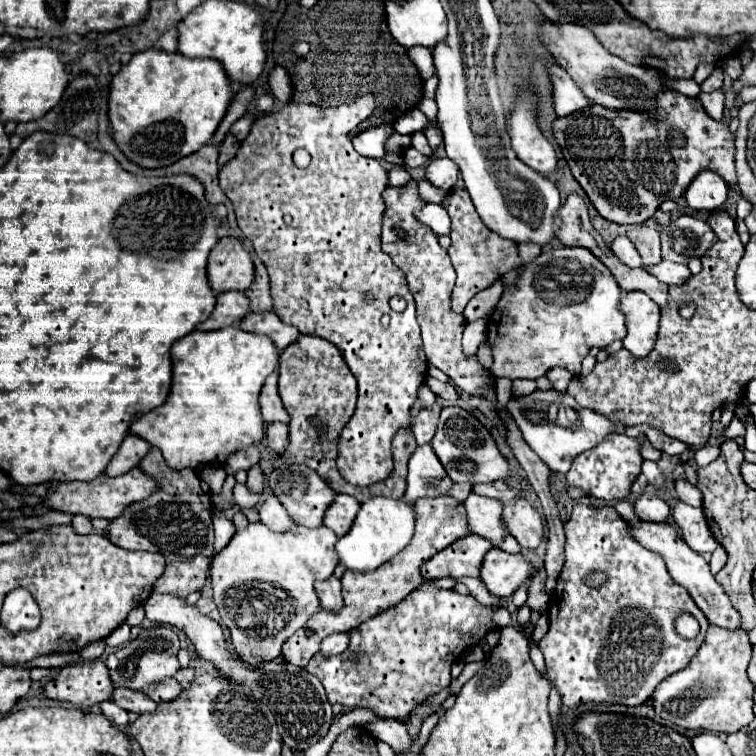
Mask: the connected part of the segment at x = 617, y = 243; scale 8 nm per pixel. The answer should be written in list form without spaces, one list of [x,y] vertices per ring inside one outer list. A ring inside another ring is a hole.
[[[617,236],[617,238],[611,242],[611,252],[613,252],[623,264],[627,264],[629,268],[639,268],[639,266],[643,266],[643,264],[641,264],[641,256],[637,254],[633,242],[629,242],[627,236]]]

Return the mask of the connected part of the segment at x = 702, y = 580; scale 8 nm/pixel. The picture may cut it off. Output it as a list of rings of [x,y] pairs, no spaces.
[[[629,522],[629,534],[631,534],[633,540],[637,540],[643,548],[661,554],[661,558],[663,558],[665,564],[667,564],[667,570],[669,570],[671,578],[689,590],[689,594],[693,596],[695,604],[701,608],[701,612],[707,616],[707,620],[709,620],[711,624],[721,626],[721,628],[729,628],[729,630],[741,628],[741,624],[739,624],[741,618],[739,618],[737,610],[733,610],[727,594],[725,594],[725,592],[721,590],[721,586],[717,584],[715,576],[711,576],[709,564],[703,560],[703,556],[699,556],[697,552],[693,552],[693,550],[683,542],[683,538],[679,536],[679,532],[677,532],[675,526],[671,526],[669,522],[637,522],[637,524],[631,524],[631,522]]]

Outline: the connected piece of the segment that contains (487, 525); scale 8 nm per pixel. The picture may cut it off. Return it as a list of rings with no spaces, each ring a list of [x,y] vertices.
[[[469,494],[463,502],[467,510],[469,532],[489,540],[495,548],[501,548],[511,554],[521,554],[521,546],[511,534],[505,534],[501,526],[501,504],[497,500],[489,500],[485,496]]]

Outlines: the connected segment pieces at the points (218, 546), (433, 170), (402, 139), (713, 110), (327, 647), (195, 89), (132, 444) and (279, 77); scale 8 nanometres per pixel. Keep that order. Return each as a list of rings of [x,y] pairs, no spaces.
[[[223,512],[213,514],[213,526],[215,526],[215,552],[219,552],[229,544],[229,540],[233,538],[233,534],[237,530],[235,530],[233,522]]]
[[[437,158],[437,160],[429,162],[429,166],[425,168],[425,176],[435,188],[449,192],[459,178],[459,170],[457,170],[457,164],[453,160]]]
[[[393,130],[391,136],[385,140],[385,148],[387,148],[389,152],[393,152],[393,154],[401,154],[405,148],[409,148],[409,142],[411,142],[409,136],[401,136],[401,134],[397,134],[397,132]]]
[[[721,90],[711,92],[711,94],[701,92],[701,94],[699,94],[699,100],[701,100],[705,112],[707,112],[713,120],[723,120],[723,100],[725,100],[725,96],[723,96]]]
[[[333,634],[327,636],[321,644],[321,654],[341,654],[345,652],[349,646],[349,634]]]
[[[157,48],[137,52],[109,84],[109,126],[117,148],[141,168],[165,168],[205,146],[233,98],[217,60],[185,58]]]
[[[129,434],[129,436],[123,440],[123,444],[119,446],[117,454],[115,454],[115,456],[111,458],[111,462],[107,464],[105,474],[111,476],[111,478],[115,478],[115,476],[121,476],[121,474],[129,472],[131,468],[135,468],[135,466],[141,462],[141,458],[149,452],[149,448],[151,448],[149,442],[145,442],[145,440],[139,438],[139,436]]]
[[[275,66],[269,72],[269,88],[271,88],[273,96],[279,98],[281,102],[291,100],[291,82],[289,82],[289,76],[287,76],[283,66]]]

